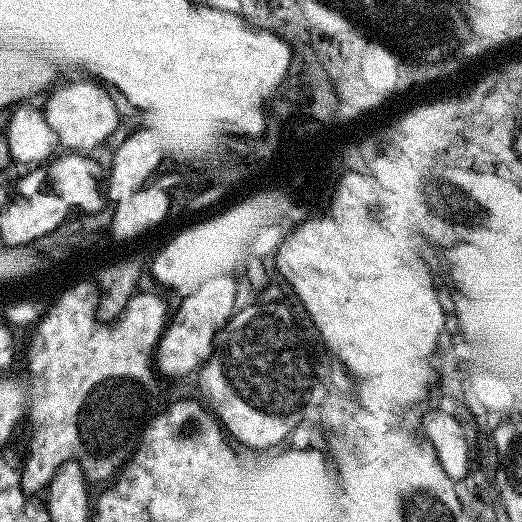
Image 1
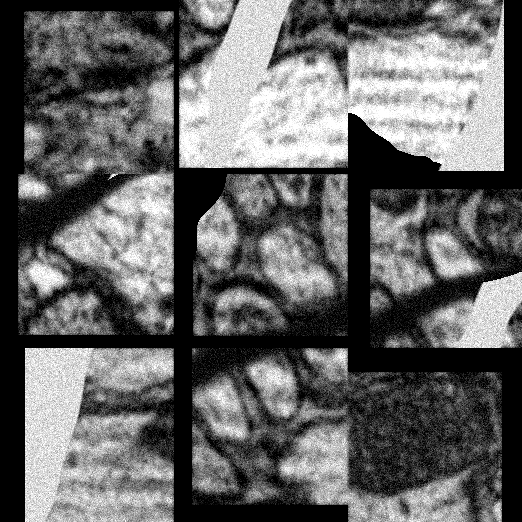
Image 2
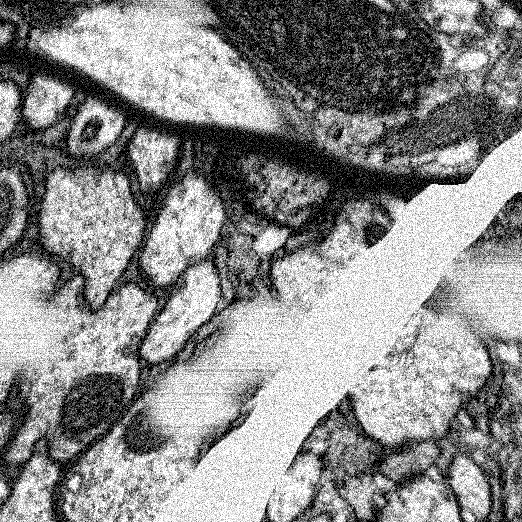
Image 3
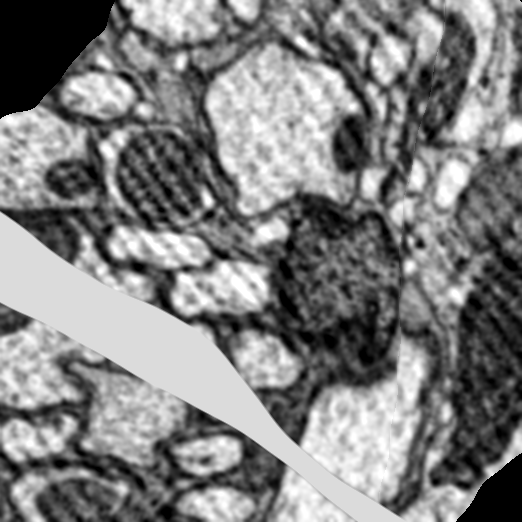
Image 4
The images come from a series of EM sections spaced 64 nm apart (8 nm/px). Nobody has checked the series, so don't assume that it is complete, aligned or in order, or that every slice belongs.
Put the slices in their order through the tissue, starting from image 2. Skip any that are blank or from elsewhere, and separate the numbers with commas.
2, 3, 4, 1

